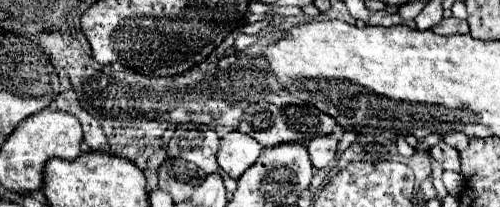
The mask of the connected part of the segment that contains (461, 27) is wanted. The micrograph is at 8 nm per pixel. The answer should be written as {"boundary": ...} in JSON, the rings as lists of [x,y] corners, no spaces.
{"boundary":[[[450,17],[450,19],[442,19],[438,25],[434,25],[432,31],[438,33],[438,35],[463,35],[469,34],[470,29],[466,21],[460,21],[460,19],[456,19],[456,17]]]}

